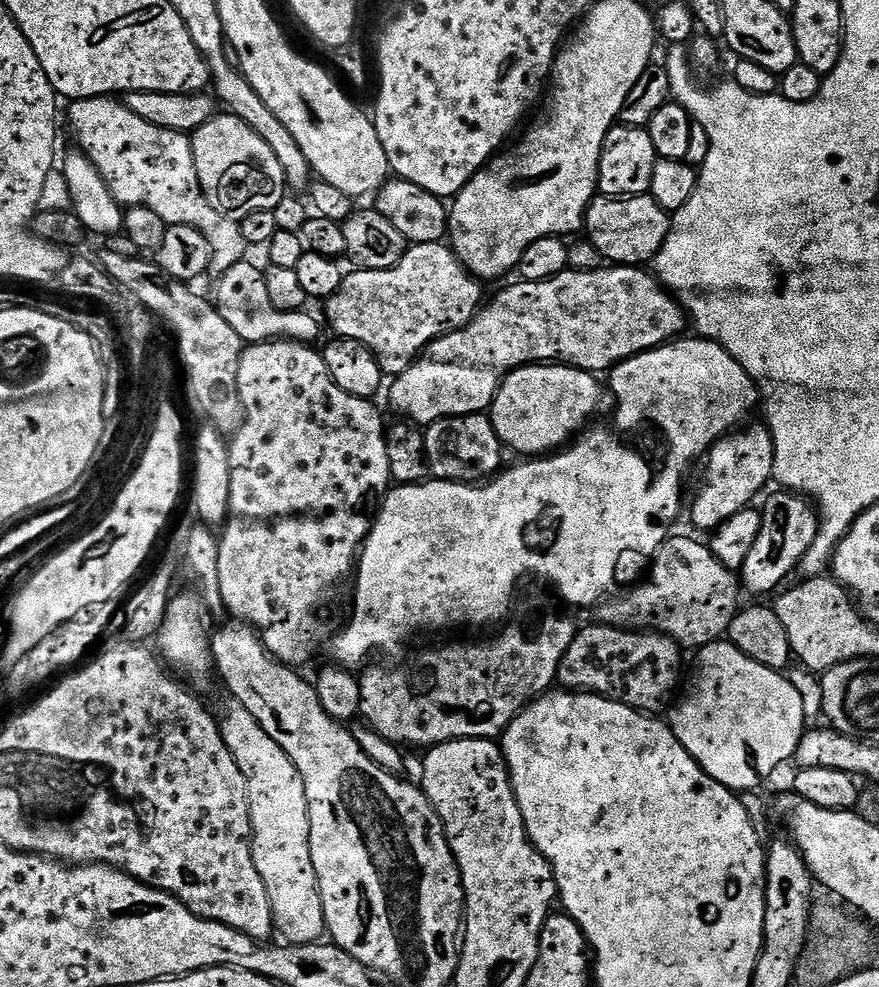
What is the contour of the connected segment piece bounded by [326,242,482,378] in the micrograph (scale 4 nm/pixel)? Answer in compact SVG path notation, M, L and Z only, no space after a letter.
M447 243L413 244L392 268L370 270L360 268L345 275L342 286L326 301L328 324L337 337L362 342L376 356L381 372L389 377L400 376L423 353L432 341L446 332L467 326L482 307L481 281L460 263Z

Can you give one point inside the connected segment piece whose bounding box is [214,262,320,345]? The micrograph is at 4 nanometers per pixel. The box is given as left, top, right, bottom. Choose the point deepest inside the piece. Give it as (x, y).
(241, 297)

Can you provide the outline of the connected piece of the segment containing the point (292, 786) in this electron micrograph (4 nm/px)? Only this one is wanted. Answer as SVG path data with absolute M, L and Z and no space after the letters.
M232 702L229 705L218 716L220 733L234 754L234 762L238 762L238 770L246 774L254 866L258 866L258 874L262 874L262 882L266 882L275 931L279 935L281 932L290 944L317 943L326 929L320 887L310 858L310 822L302 774L298 774L294 762L290 762L286 750L254 722L241 704Z

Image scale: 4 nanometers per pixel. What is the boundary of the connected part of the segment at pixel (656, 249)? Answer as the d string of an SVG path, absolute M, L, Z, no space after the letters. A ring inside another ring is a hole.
M650 194L609 198L597 195L588 207L587 239L605 261L616 266L644 266L655 261L672 229L672 216Z

